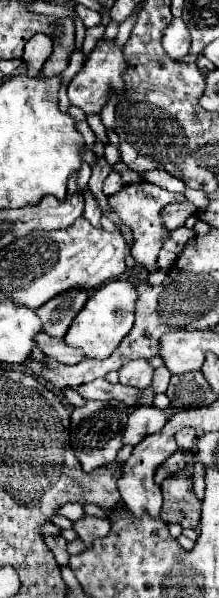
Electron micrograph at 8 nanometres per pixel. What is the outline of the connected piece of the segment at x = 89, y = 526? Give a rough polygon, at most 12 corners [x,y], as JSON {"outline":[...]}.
{"outline":[[95,516],[75,522],[79,538],[91,548],[93,540],[109,534],[111,522]]}

